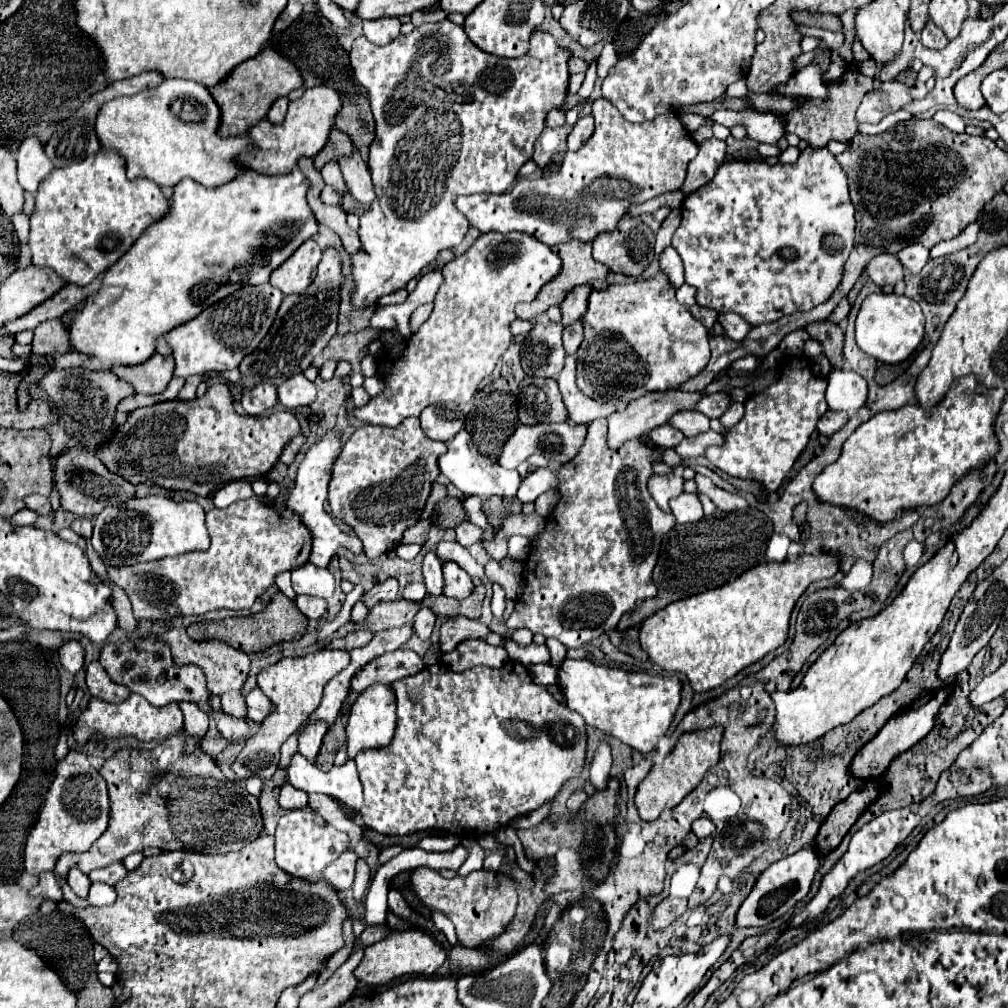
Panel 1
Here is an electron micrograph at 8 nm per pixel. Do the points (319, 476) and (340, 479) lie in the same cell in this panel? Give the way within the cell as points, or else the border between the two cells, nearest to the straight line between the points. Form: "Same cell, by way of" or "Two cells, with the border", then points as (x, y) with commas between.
Two cells, with the border (327, 506), (328, 485), (331, 479), (332, 467), (334, 466), (334, 461), (336, 461), (336, 459), (338, 458), (338, 453), (340, 453), (342, 445)

